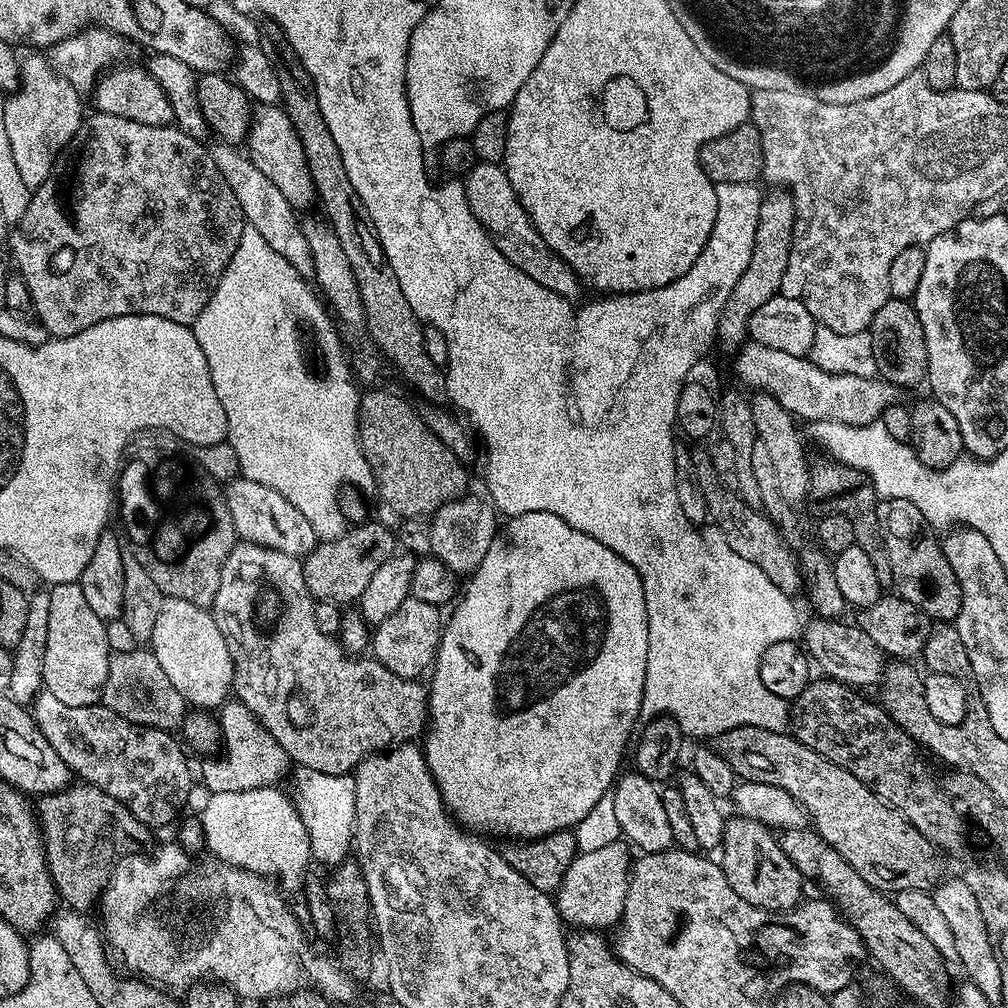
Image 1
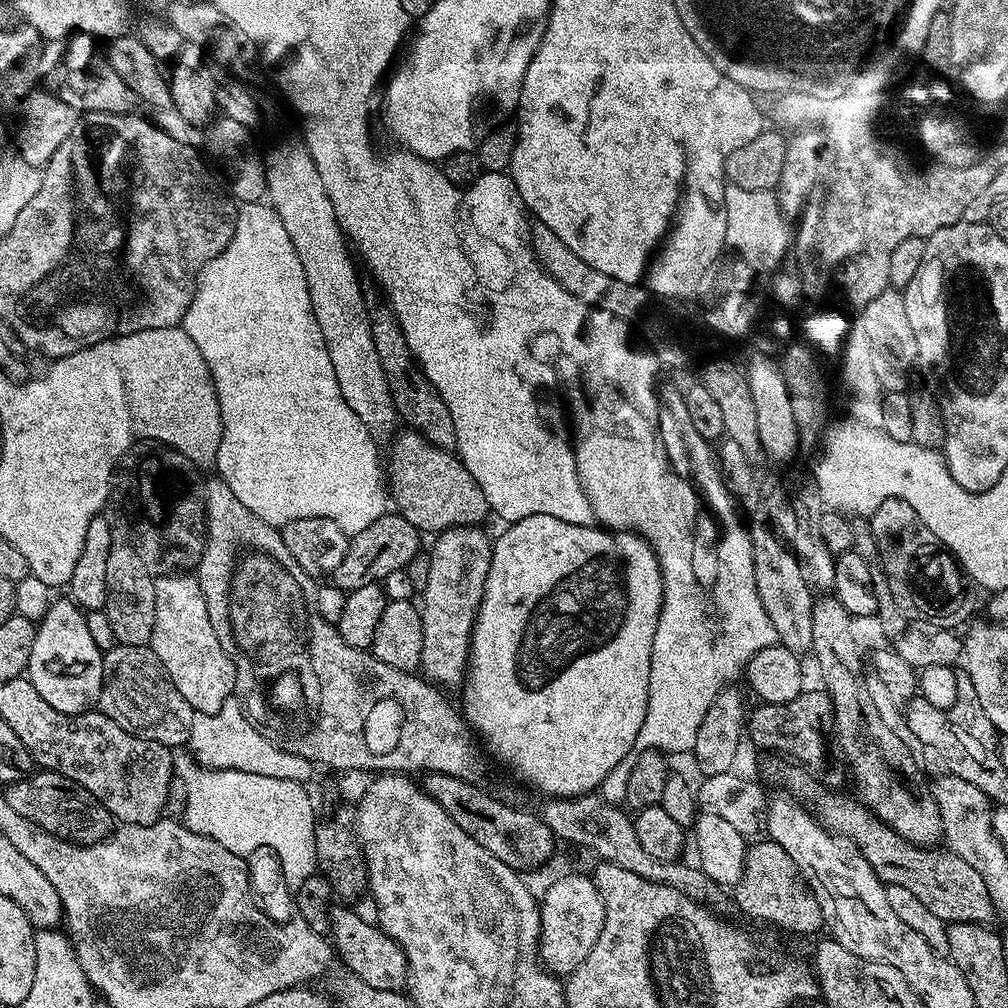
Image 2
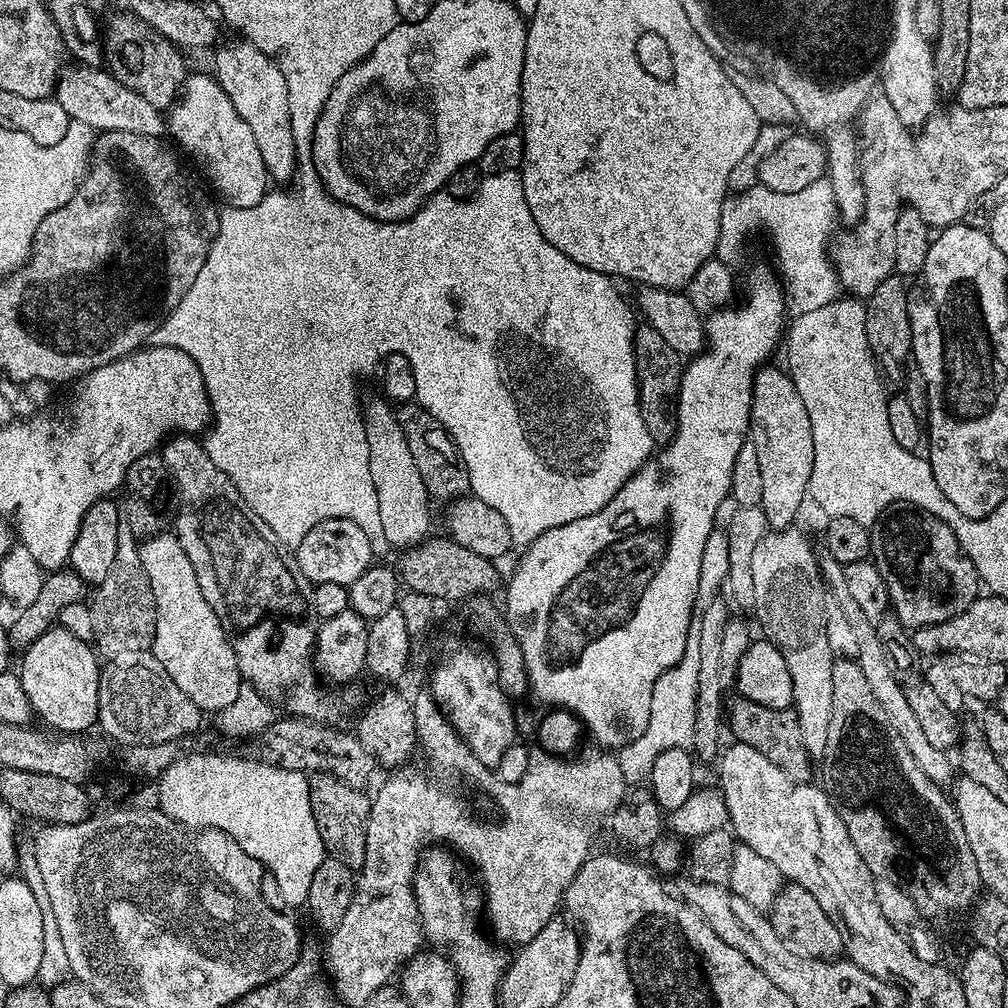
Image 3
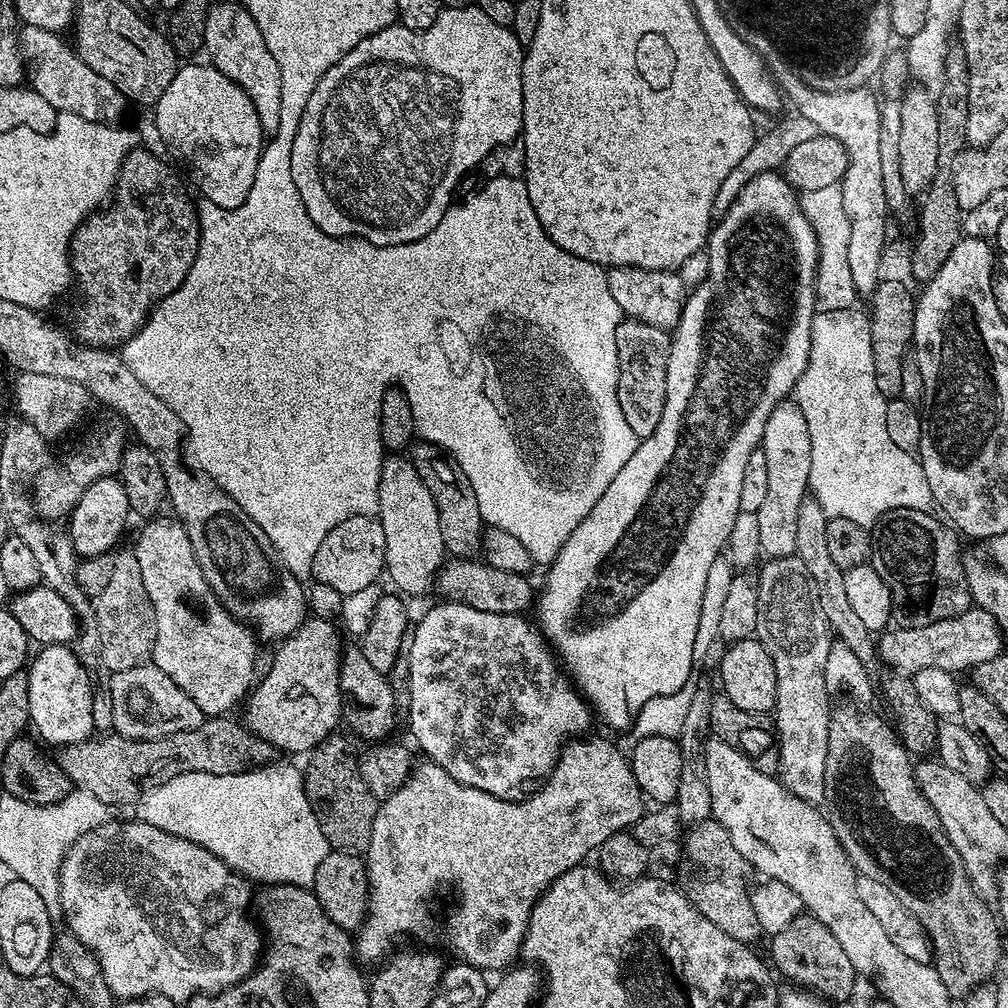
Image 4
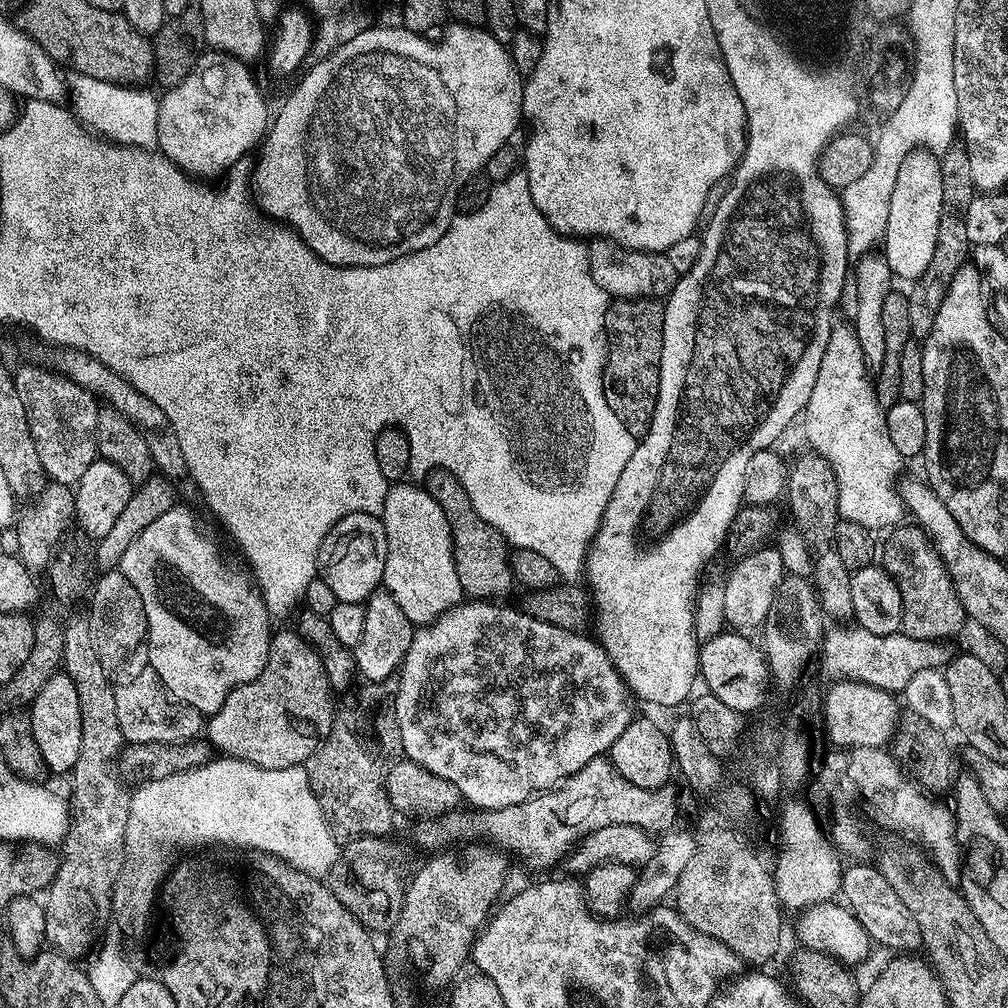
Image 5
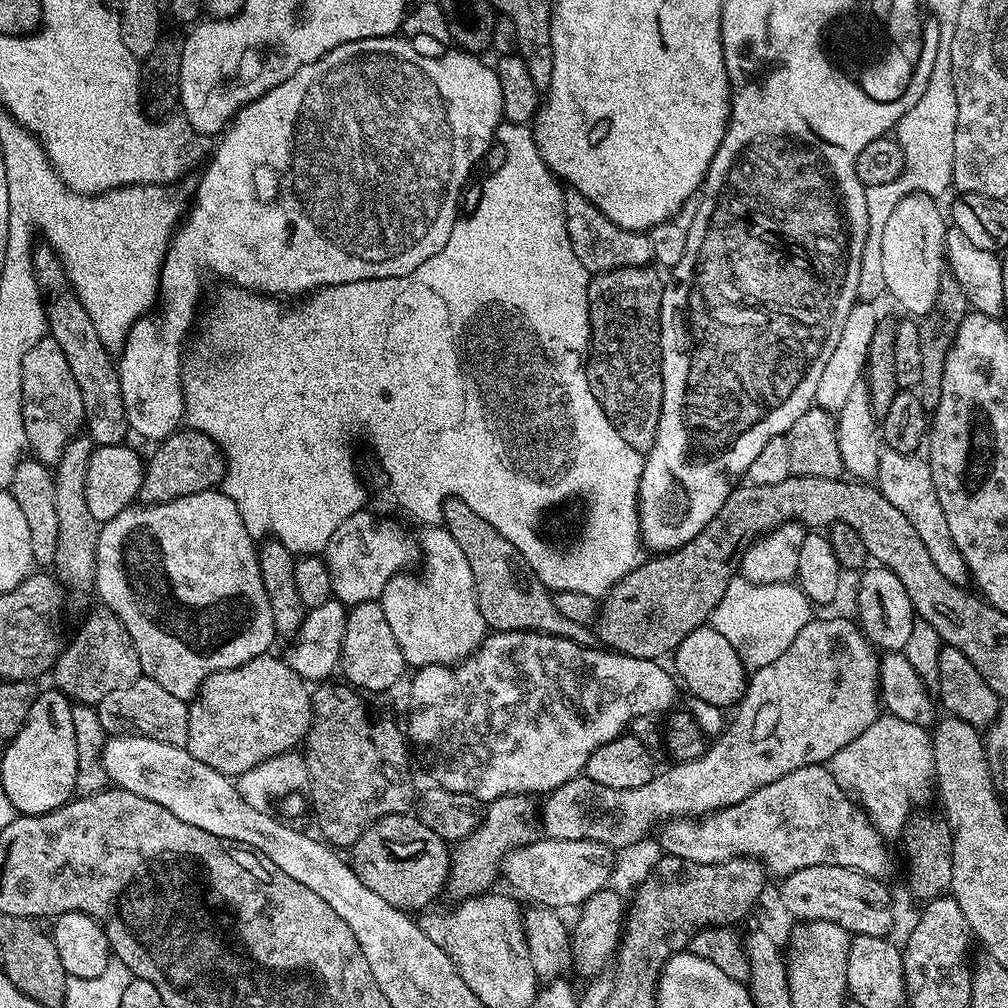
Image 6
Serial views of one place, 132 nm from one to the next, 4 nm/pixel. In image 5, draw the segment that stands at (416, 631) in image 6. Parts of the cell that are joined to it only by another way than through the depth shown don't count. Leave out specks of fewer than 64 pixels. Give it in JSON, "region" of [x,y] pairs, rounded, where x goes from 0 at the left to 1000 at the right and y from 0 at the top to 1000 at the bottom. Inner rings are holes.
{"region":[[[393,479],[381,495],[379,515],[383,526],[380,582],[399,601],[399,609],[407,613],[409,620],[430,619],[461,594],[450,558],[446,518],[442,518],[438,502],[427,492],[424,483]]]}

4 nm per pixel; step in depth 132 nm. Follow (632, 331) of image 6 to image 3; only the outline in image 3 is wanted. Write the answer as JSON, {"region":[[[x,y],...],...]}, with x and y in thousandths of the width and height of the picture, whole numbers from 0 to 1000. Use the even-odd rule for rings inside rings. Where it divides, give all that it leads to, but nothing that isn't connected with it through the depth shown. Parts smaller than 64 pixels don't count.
{"region":[[[642,319],[636,320],[636,325],[634,322],[627,330],[627,350],[631,360],[631,387],[637,419],[641,419],[641,427],[645,427],[648,441],[661,441],[671,429],[671,394],[675,392],[677,354]]]}

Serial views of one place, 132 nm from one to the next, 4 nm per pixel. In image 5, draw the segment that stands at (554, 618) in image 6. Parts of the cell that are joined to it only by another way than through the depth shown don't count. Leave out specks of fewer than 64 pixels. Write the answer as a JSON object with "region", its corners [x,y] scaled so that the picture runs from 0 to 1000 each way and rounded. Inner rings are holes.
{"region":[[[432,464],[430,468],[426,468],[423,483],[435,502],[438,502],[442,518],[446,518],[450,558],[454,565],[454,577],[458,577],[461,592],[472,597],[492,597],[500,593],[496,591],[502,590],[508,581],[510,583],[504,537],[493,524],[482,518],[482,514],[478,514],[478,510],[474,510],[474,506],[470,506],[470,498],[466,498],[466,490],[462,490],[458,478],[454,478],[454,474],[441,464]]]}

